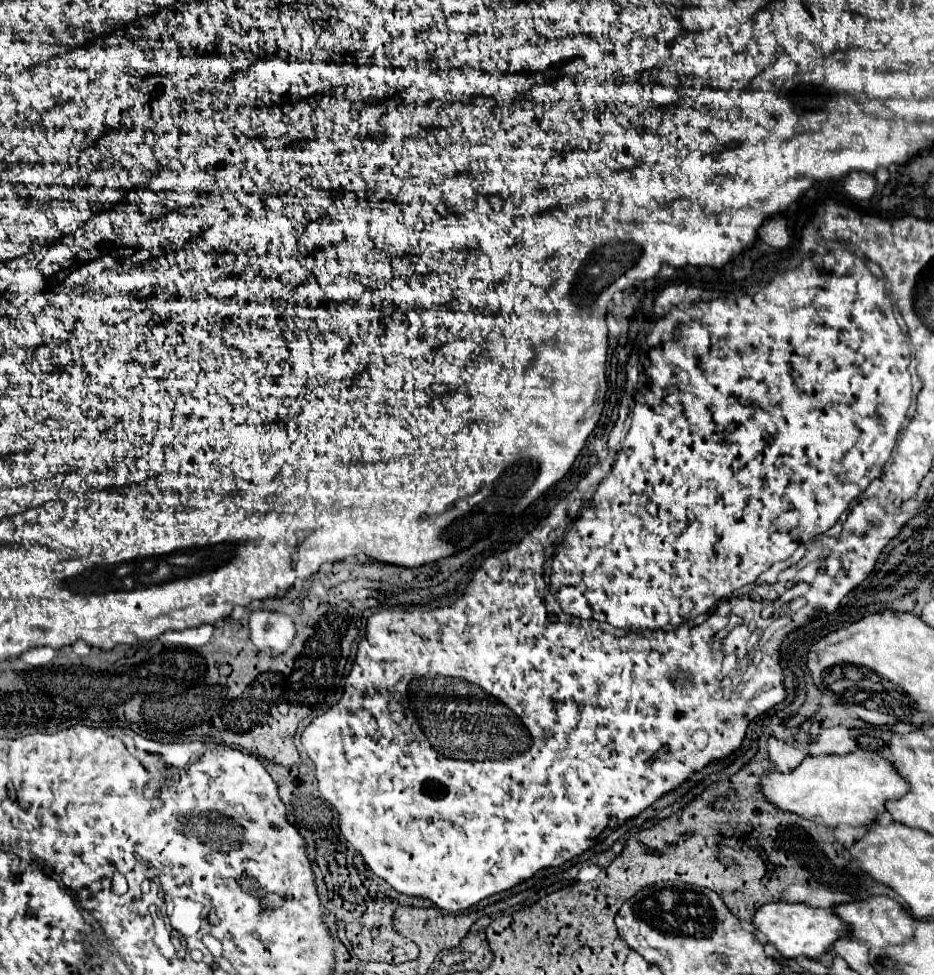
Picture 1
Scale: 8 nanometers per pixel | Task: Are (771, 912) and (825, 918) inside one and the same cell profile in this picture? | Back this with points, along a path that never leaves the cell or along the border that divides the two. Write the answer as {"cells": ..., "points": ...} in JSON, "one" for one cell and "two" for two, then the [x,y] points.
{"cells":"one","points":[[797,924]]}

